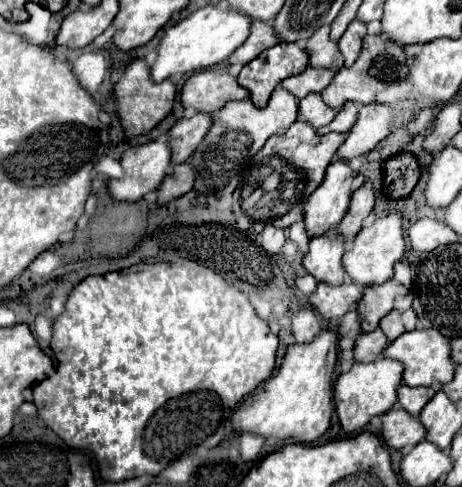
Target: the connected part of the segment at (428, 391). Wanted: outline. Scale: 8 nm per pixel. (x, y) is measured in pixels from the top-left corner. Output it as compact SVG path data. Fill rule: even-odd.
M407 384L399 386L399 406L407 410L413 416L419 416L423 406L433 398L435 390L433 388L411 388Z

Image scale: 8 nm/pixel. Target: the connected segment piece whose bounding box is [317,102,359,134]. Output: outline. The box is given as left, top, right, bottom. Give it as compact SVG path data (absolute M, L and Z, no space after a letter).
M347 102L343 106L341 112L337 112L337 116L333 118L333 122L329 122L327 126L321 126L317 130L317 134L329 134L329 132L349 132L349 128L353 128L353 124L357 122L357 112L359 108L353 102Z

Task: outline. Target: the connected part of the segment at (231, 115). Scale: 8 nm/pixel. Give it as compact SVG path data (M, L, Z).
M277 86L273 90L269 104L265 108L257 108L249 98L229 102L219 112L213 114L213 126L209 130L209 136L203 140L203 144L197 148L197 152L189 158L189 164L193 164L195 168L249 166L253 156L263 148L263 144L269 136L285 134L285 130L289 130L289 126L297 118L297 112L299 112L299 98L289 94L281 86Z

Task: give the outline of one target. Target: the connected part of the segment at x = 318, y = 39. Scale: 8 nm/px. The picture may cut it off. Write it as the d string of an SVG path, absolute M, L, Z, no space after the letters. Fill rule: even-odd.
M325 24L325 28L319 28L307 42L307 52L309 52L309 66L315 68L341 68L343 66L343 56L341 50L337 48L337 42L329 38L331 26Z

